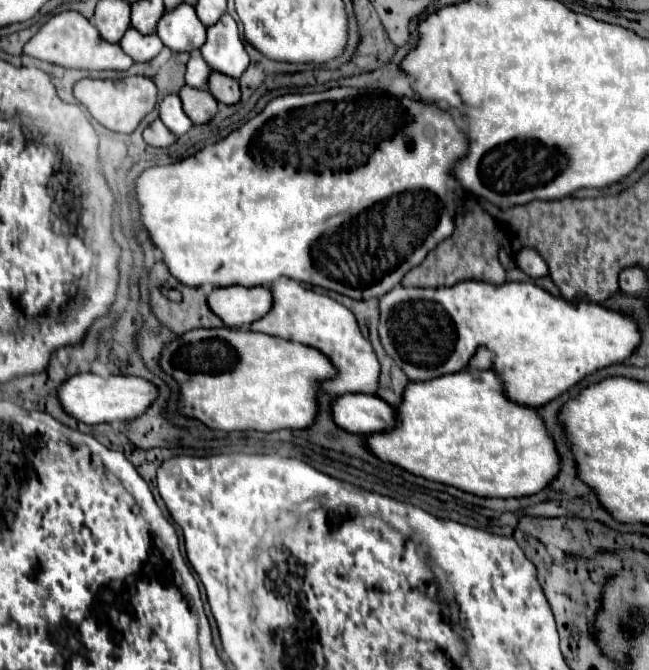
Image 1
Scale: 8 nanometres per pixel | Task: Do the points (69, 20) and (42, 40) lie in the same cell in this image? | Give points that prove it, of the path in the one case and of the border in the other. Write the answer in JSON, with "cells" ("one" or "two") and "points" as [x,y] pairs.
{"cells":"one","points":[[58,35]]}

